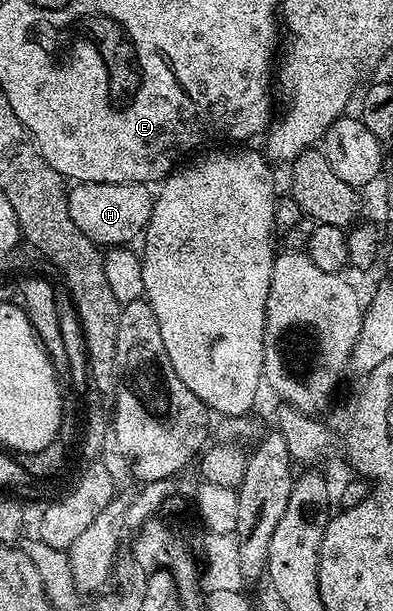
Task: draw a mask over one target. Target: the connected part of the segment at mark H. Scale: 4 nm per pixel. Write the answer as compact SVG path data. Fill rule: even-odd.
M79 182L69 190L69 211L79 232L97 239L101 247L121 248L144 235L154 197L154 191L139 182Z

